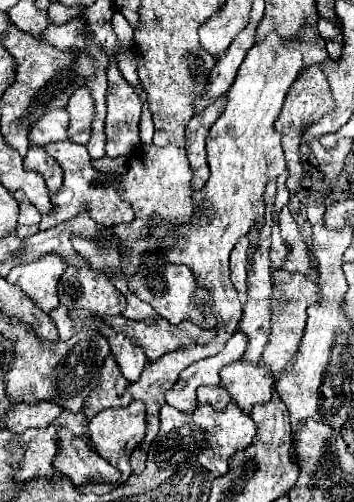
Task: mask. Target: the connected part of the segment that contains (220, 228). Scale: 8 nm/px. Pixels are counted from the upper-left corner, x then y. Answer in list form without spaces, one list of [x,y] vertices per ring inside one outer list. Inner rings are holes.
[[[308,22],[302,26],[298,38],[300,40],[296,38],[284,40],[280,38],[280,34],[266,34],[262,42],[256,42],[248,50],[238,70],[238,76],[226,94],[228,96],[226,108],[222,110],[220,118],[210,128],[210,134],[206,140],[210,178],[202,190],[192,194],[192,202],[196,210],[190,222],[180,224],[180,228],[174,228],[170,220],[158,218],[158,214],[152,214],[148,238],[140,238],[138,242],[130,246],[130,250],[126,250],[124,244],[116,238],[116,246],[120,248],[120,260],[122,260],[120,272],[126,278],[130,278],[140,266],[142,262],[140,256],[152,254],[154,250],[156,252],[162,250],[168,262],[186,264],[192,270],[196,284],[210,292],[210,298],[212,298],[210,306],[216,318],[216,326],[212,328],[216,332],[216,338],[210,344],[188,346],[184,350],[164,354],[156,362],[150,362],[136,382],[128,384],[128,394],[134,400],[144,400],[146,418],[148,418],[146,438],[144,442],[140,442],[140,446],[132,452],[132,458],[130,458],[132,474],[140,474],[144,470],[150,442],[154,440],[158,432],[158,424],[160,424],[158,412],[160,412],[160,406],[164,404],[164,394],[177,382],[178,374],[184,368],[188,368],[192,362],[218,354],[228,342],[228,338],[234,334],[236,324],[242,318],[242,304],[238,302],[236,290],[230,282],[228,258],[238,238],[246,236],[252,230],[252,226],[260,224],[264,218],[262,194],[270,180],[270,172],[266,166],[268,160],[264,158],[272,158],[272,178],[278,178],[286,170],[284,152],[280,146],[280,134],[274,130],[274,122],[282,110],[284,96],[304,66],[322,64],[324,54],[328,54],[324,40],[316,34],[312,26],[308,26]]]

